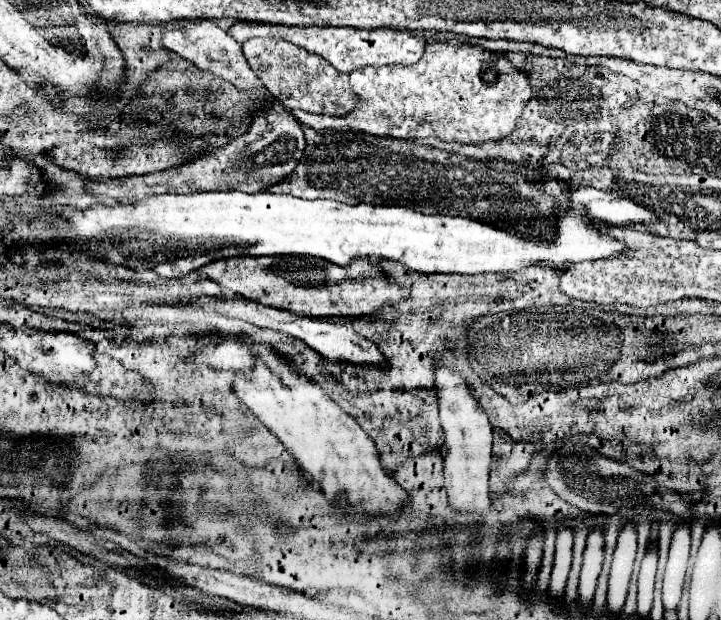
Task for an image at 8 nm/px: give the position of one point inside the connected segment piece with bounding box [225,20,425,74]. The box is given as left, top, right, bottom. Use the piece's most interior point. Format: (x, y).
(347, 49)

